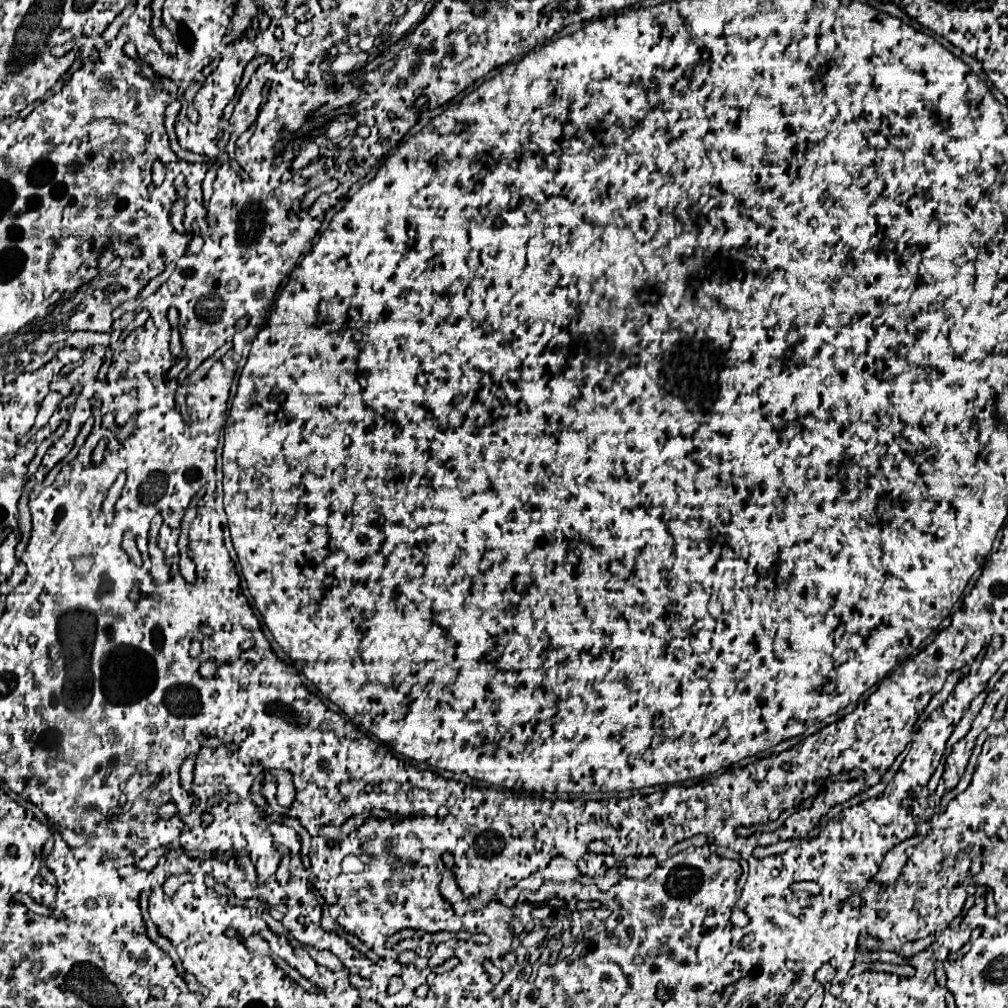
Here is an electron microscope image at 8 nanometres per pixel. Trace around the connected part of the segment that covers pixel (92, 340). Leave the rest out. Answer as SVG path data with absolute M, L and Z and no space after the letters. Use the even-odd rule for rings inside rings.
M77 331L66 339L66 345L79 348L83 353L88 347L109 341L107 334L87 334L87 331Z

